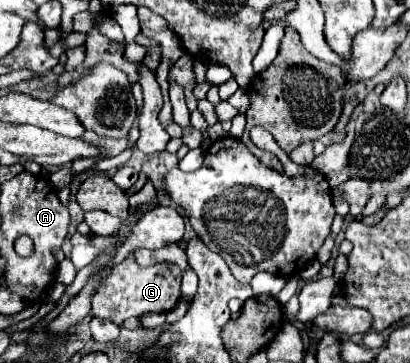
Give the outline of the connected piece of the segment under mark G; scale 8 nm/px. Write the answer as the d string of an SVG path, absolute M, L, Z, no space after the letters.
M130 252L118 266L112 268L108 282L104 282L96 296L92 298L92 314L96 318L110 320L114 324L122 324L126 318L140 318L146 314L166 314L170 312L182 292L180 292L180 282L182 282L182 272L174 264L156 264L150 268L142 268L136 260L134 254Z

